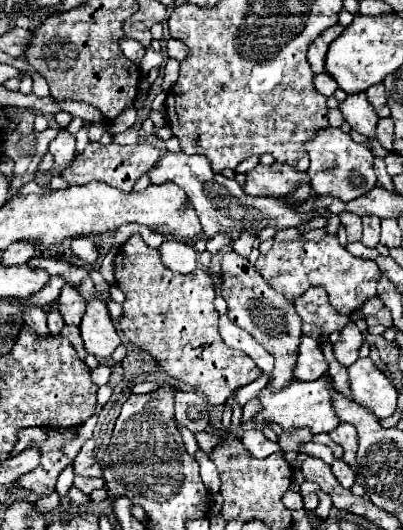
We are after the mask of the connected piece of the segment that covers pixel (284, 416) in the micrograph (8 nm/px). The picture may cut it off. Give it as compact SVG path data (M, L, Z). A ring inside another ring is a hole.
M328 373L312 383L294 381L290 387L284 387L282 391L270 391L270 387L264 387L258 395L258 399L264 405L264 411L260 411L256 415L256 421L258 423L270 423L270 421L280 423L284 429L310 427L314 433L330 433L340 423L340 419L332 407L332 393L334 391L338 391L338 389Z

